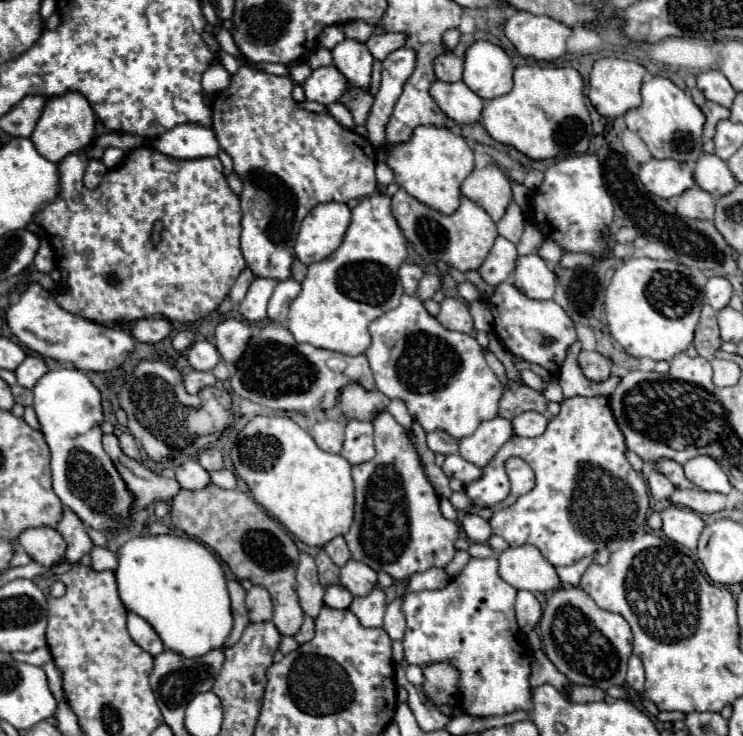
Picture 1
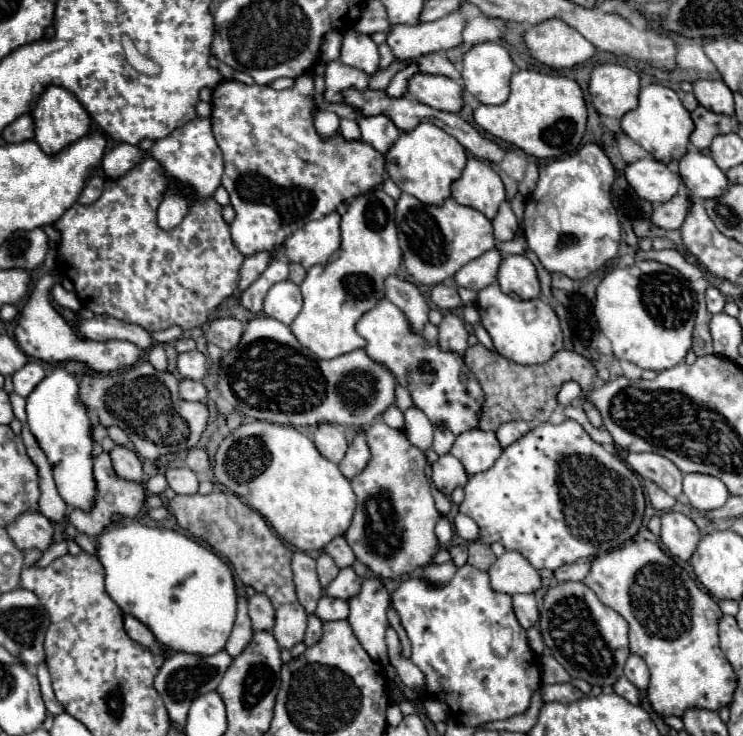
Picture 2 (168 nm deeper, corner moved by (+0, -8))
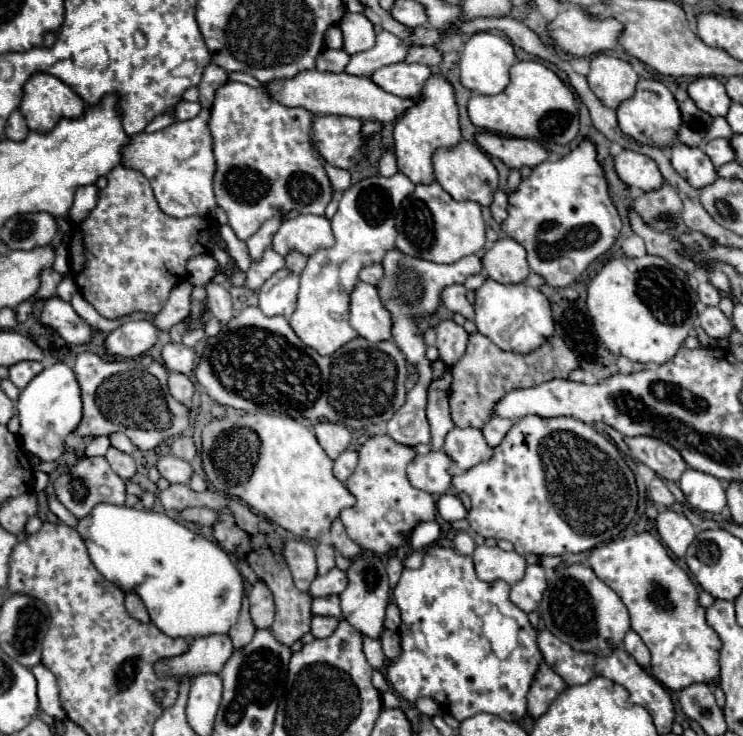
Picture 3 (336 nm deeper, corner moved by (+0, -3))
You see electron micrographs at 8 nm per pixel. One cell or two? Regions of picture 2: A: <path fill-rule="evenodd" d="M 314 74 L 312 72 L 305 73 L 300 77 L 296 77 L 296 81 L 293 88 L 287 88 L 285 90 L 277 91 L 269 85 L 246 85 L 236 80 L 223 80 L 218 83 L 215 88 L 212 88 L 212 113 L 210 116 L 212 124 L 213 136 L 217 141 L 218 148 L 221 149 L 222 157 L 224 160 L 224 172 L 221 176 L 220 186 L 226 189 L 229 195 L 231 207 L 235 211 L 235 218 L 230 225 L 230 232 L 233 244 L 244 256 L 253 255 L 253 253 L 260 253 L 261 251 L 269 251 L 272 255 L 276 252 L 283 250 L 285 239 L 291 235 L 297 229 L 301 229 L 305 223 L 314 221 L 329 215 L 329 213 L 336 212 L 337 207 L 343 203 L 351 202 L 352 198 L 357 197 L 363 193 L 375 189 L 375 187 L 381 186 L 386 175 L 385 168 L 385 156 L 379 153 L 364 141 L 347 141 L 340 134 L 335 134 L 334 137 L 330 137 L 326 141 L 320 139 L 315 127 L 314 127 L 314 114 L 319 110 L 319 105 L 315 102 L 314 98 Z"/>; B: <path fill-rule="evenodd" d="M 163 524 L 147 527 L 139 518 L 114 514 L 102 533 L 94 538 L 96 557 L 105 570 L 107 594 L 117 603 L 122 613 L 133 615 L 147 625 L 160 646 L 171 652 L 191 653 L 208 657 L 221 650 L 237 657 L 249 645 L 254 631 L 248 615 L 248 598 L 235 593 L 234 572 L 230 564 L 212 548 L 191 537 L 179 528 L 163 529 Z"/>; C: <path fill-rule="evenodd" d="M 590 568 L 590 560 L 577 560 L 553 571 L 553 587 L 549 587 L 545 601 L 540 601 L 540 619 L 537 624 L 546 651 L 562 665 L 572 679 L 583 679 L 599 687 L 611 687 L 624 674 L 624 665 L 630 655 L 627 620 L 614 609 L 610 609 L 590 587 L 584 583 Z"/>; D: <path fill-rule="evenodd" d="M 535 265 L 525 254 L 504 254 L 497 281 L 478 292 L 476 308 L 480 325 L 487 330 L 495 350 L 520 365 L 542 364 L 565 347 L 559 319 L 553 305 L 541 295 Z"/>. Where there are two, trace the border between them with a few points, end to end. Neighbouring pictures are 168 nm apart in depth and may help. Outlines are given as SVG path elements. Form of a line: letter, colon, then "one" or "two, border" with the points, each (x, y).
A: one
B: two, border (240, 594), (236, 598), (235, 619), (224, 649)
C: two, border (555, 582), (563, 580), (581, 580), (583, 582)
D: two, border (495, 282), (505, 293), (510, 292), (522, 299), (534, 296), (541, 297)

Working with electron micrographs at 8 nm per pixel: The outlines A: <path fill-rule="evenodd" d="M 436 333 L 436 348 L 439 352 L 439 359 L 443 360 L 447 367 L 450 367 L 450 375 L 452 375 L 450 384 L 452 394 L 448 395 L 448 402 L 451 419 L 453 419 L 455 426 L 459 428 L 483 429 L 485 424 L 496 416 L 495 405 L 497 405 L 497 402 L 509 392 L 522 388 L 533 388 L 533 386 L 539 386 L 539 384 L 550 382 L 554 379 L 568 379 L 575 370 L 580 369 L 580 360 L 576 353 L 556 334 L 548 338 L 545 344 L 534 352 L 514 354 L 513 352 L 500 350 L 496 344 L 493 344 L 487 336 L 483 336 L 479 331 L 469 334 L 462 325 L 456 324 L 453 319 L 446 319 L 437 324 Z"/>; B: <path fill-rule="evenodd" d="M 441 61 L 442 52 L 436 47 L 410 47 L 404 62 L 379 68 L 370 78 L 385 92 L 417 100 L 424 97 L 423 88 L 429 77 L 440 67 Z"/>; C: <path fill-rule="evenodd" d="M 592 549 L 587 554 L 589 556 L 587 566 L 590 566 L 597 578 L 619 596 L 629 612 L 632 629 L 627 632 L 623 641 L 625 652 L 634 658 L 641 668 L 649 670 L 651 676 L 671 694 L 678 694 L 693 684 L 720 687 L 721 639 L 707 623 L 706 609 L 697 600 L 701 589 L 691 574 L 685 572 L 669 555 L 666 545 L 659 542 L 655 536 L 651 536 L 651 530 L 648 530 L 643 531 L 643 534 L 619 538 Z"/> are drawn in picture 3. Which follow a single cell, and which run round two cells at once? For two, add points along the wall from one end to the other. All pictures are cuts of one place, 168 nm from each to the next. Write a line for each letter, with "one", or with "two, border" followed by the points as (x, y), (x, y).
A: two, border (470, 334), (467, 339), (466, 348), (456, 362), (449, 366)
B: two, border (404, 61), (423, 63), (435, 70)
C: two, border (631, 629), (638, 635), (650, 654), (649, 669)

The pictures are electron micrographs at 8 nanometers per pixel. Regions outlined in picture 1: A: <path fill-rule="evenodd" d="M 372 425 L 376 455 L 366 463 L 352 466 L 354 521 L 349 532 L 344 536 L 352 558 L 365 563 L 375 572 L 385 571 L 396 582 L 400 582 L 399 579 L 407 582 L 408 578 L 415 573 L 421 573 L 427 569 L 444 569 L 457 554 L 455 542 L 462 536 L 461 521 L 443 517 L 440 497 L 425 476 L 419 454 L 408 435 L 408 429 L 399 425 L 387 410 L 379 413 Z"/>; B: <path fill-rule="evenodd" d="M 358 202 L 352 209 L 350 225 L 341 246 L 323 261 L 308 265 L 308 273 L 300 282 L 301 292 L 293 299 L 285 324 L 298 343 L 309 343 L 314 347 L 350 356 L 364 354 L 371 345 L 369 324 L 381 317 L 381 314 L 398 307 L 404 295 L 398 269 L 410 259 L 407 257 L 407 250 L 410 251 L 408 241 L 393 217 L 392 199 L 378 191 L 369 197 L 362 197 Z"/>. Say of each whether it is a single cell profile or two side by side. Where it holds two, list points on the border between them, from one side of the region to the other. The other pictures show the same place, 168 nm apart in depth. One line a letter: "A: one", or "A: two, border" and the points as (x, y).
A: one
B: one

